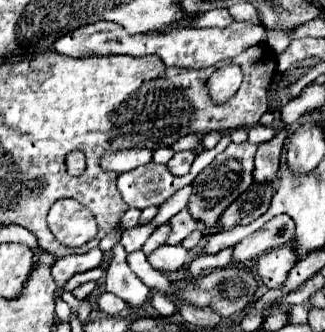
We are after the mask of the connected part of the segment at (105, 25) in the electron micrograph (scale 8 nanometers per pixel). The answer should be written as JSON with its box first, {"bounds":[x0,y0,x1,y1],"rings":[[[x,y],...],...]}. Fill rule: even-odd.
{"bounds":[54,21,266,69],"rings":[[[98,21],[98,23],[90,23],[84,27],[78,27],[70,33],[66,33],[64,37],[60,37],[54,43],[54,49],[62,55],[70,55],[70,57],[82,57],[86,53],[98,53],[98,55],[106,55],[106,53],[124,53],[124,55],[158,55],[164,65],[172,67],[190,67],[190,69],[202,69],[202,67],[212,67],[220,61],[232,59],[236,55],[240,55],[242,51],[246,51],[248,47],[254,45],[262,45],[266,43],[266,29],[260,23],[252,23],[252,21],[232,21],[228,27],[224,29],[196,29],[196,27],[176,27],[170,33],[136,33],[130,35],[124,31],[122,25],[118,23],[110,23],[110,21]]]}

